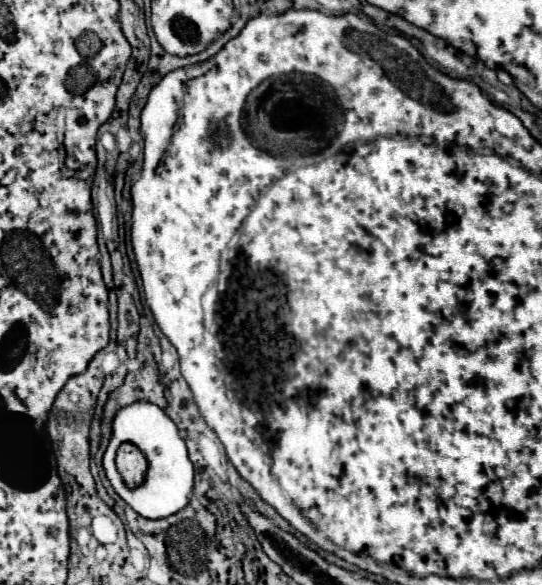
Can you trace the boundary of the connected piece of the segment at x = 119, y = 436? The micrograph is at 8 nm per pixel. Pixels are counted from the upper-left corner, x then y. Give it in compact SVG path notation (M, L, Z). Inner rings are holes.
M135 401L123 409L117 411L111 427L111 439L107 445L107 451L103 455L103 469L107 479L111 481L115 493L141 517L145 519L165 519L181 509L187 507L193 491L193 463L187 455L187 447L183 437L179 435L177 425L165 415L161 407L149 401ZM123 441L135 443L149 461L149 471L145 477L145 483L137 489L127 489L121 475L115 469L115 453Z

